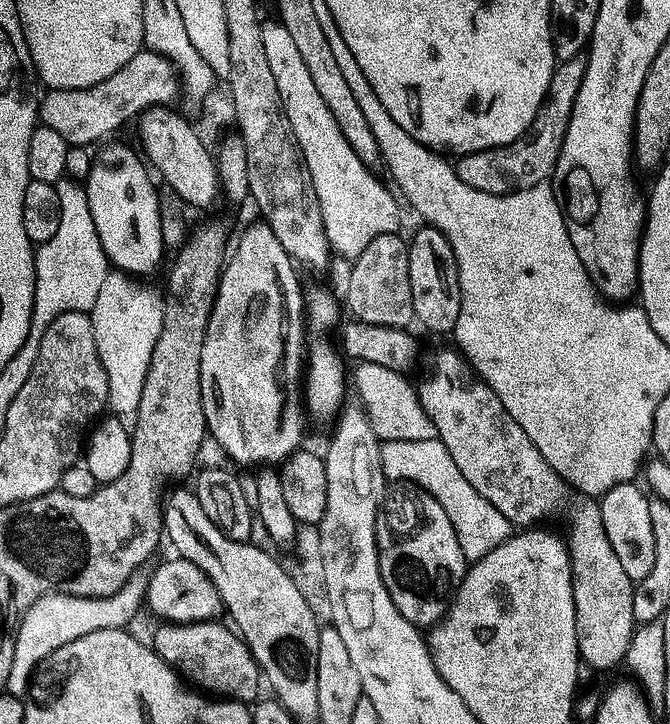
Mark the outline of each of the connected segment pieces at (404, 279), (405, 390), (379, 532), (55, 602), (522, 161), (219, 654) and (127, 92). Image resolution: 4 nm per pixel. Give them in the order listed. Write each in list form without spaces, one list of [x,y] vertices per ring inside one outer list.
[[[399,233],[380,235],[353,263],[348,304],[357,321],[387,328],[407,329],[413,325],[415,310],[410,285],[410,244],[402,237]]]
[[[361,363],[352,382],[356,384],[356,390],[362,401],[361,405],[366,409],[372,428],[382,442],[390,441],[432,441],[438,438],[437,428],[432,420],[426,415],[424,407],[419,400],[417,389],[407,384],[401,373],[392,371],[388,367],[374,366],[373,364]]]
[[[404,486],[385,499],[380,513],[380,521],[376,527],[376,541],[380,547],[380,569],[386,590],[394,598],[394,606],[410,623],[421,630],[431,629],[448,615],[448,609],[460,589],[464,575],[468,573],[470,562],[462,554],[462,546],[458,542],[458,534],[446,518],[446,510],[438,506],[438,502],[429,492],[423,492],[415,486]]]
[[[133,577],[131,583],[108,600],[87,600],[59,594],[43,596],[24,616],[21,630],[17,634],[17,653],[14,654],[7,691],[11,695],[23,697],[30,687],[37,666],[62,646],[78,638],[86,638],[86,634],[94,634],[103,628],[127,629],[128,623],[135,618],[136,611],[140,606],[142,608],[146,600],[146,582],[141,578]]]
[[[584,56],[563,61],[552,79],[548,99],[540,107],[530,130],[512,144],[459,157],[454,164],[458,178],[462,178],[470,190],[482,190],[482,194],[495,196],[509,196],[536,188],[539,184],[548,184],[556,175],[558,158],[566,142],[566,130],[570,130],[570,118],[574,114],[574,102],[578,102],[578,90],[582,90],[587,69],[588,62]]]
[[[224,622],[165,623],[160,627],[162,628],[157,630],[154,641],[156,655],[162,657],[189,685],[216,698],[241,702],[252,702],[259,694],[260,684],[262,688],[260,666],[256,663],[252,651],[248,649],[244,637],[231,627],[228,629]]]
[[[142,50],[127,63],[122,70],[108,78],[106,82],[98,83],[93,88],[82,90],[51,89],[47,91],[40,104],[39,121],[41,125],[66,139],[69,147],[93,147],[92,144],[104,139],[108,134],[118,131],[126,122],[137,119],[148,108],[167,107],[180,94],[179,73],[168,59],[153,52]]]

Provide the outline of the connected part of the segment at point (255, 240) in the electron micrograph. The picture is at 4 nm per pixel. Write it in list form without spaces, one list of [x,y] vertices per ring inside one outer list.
[[[263,222],[252,224],[244,232],[240,245],[235,245],[234,255],[227,261],[224,274],[220,278],[220,289],[216,295],[216,305],[210,318],[210,326],[206,334],[206,346],[202,350],[202,402],[206,410],[206,422],[211,439],[217,440],[224,447],[224,452],[232,460],[241,460],[244,464],[260,466],[280,466],[301,451],[304,440],[304,420],[306,408],[302,403],[302,364],[296,360],[288,360],[288,340],[284,337],[284,288],[280,285],[280,276],[288,276],[294,269],[294,261],[286,254],[282,242],[270,230],[270,226]]]

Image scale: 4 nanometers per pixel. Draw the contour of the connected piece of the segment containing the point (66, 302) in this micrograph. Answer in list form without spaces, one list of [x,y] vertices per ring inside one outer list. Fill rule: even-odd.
[[[65,178],[55,185],[62,208],[62,220],[58,234],[50,242],[39,245],[36,254],[36,311],[34,324],[43,330],[62,310],[91,313],[98,293],[110,275],[108,255],[98,238],[98,226],[94,226],[94,214],[90,214],[88,189],[83,183]]]

